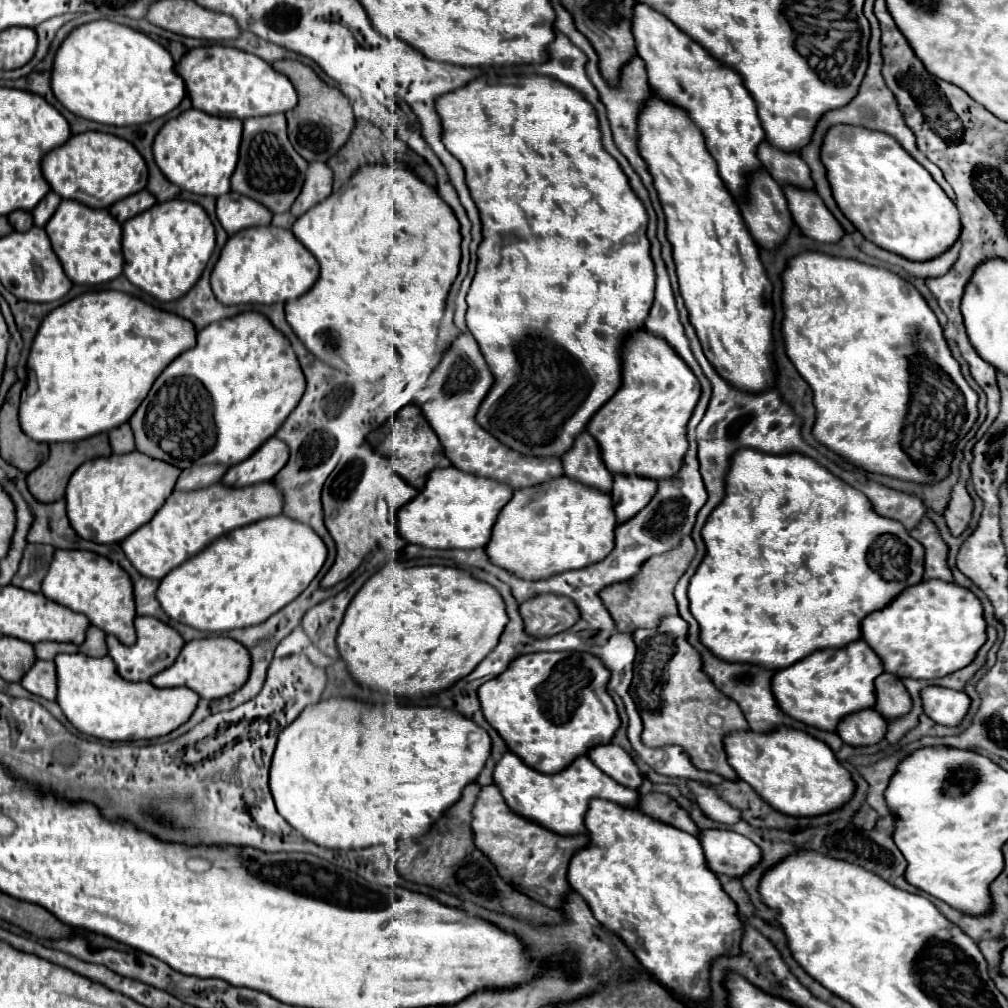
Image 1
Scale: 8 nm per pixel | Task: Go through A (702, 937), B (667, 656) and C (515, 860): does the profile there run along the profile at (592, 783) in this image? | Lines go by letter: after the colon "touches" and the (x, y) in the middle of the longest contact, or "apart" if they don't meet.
A: touches (606, 799)
B: apart
C: touches (531, 819)

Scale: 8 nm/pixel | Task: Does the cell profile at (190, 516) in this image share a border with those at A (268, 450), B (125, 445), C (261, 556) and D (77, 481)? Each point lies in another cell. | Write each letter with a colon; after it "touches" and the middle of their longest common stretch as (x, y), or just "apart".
A: touches (245, 485)
B: apart
C: touches (219, 537)
D: touches (147, 521)

